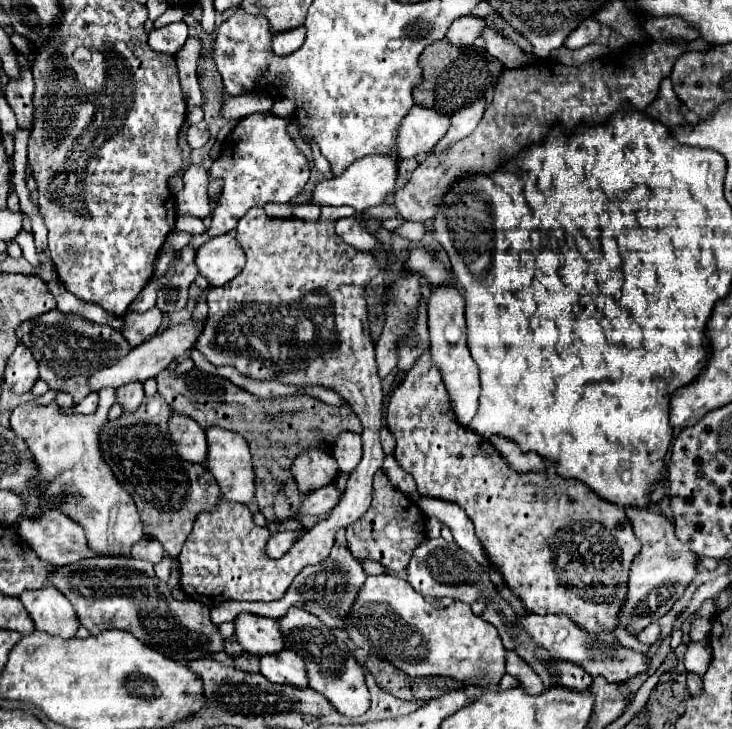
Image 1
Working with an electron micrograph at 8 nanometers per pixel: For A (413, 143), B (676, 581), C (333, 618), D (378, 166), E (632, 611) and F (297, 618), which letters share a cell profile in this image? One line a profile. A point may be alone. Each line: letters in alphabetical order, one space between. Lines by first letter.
A
B E
C
D
F

